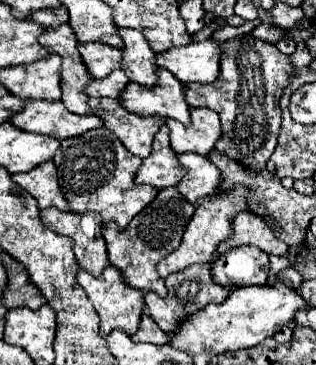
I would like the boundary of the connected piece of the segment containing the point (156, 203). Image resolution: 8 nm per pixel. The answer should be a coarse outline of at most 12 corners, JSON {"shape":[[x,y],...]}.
{"shape":[[175,187],[125,229],[103,225],[109,263],[165,297],[157,263],[181,245],[195,207]]}

